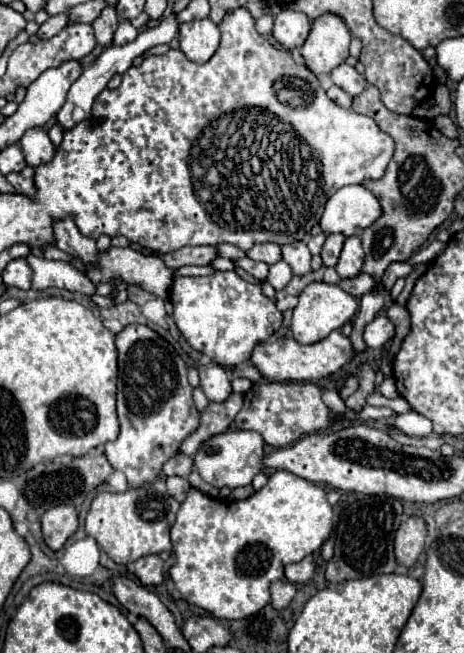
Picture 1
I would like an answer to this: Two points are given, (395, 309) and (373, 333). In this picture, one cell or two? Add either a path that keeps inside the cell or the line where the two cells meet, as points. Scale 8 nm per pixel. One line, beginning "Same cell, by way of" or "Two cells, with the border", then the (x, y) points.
Two cells, with the border (383, 311), (385, 315), (390, 319), (390, 322), (394, 324), (395, 328), (395, 334), (389, 341), (386, 350)

